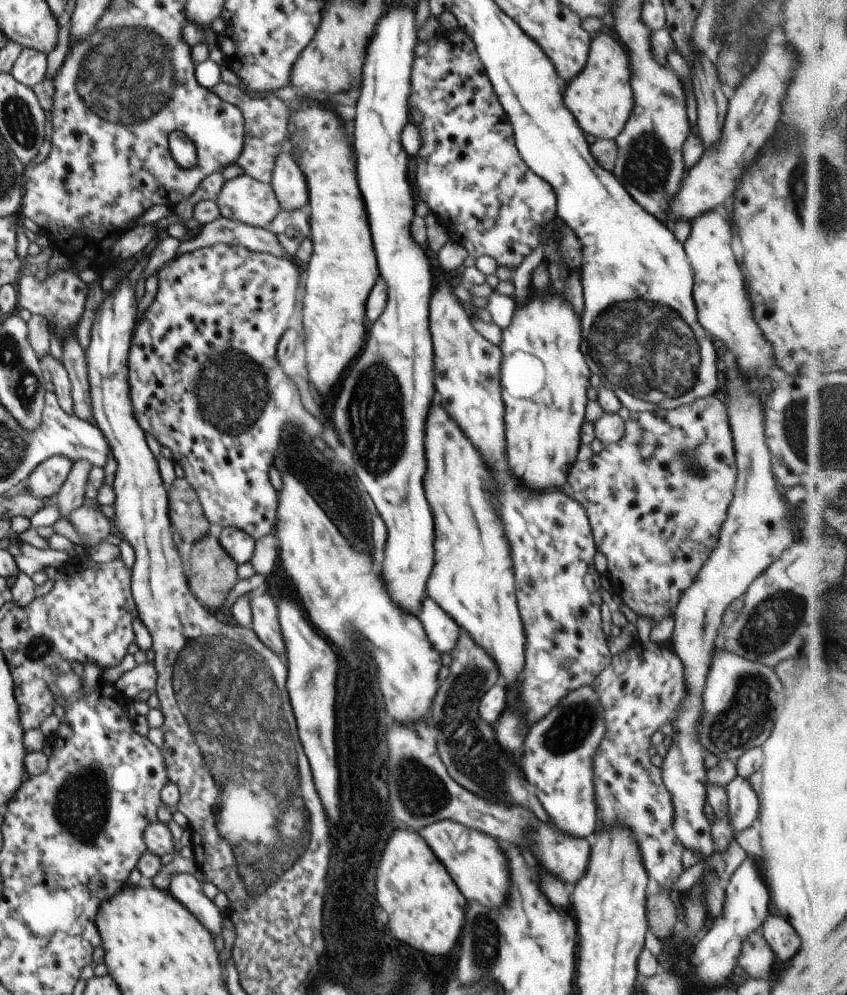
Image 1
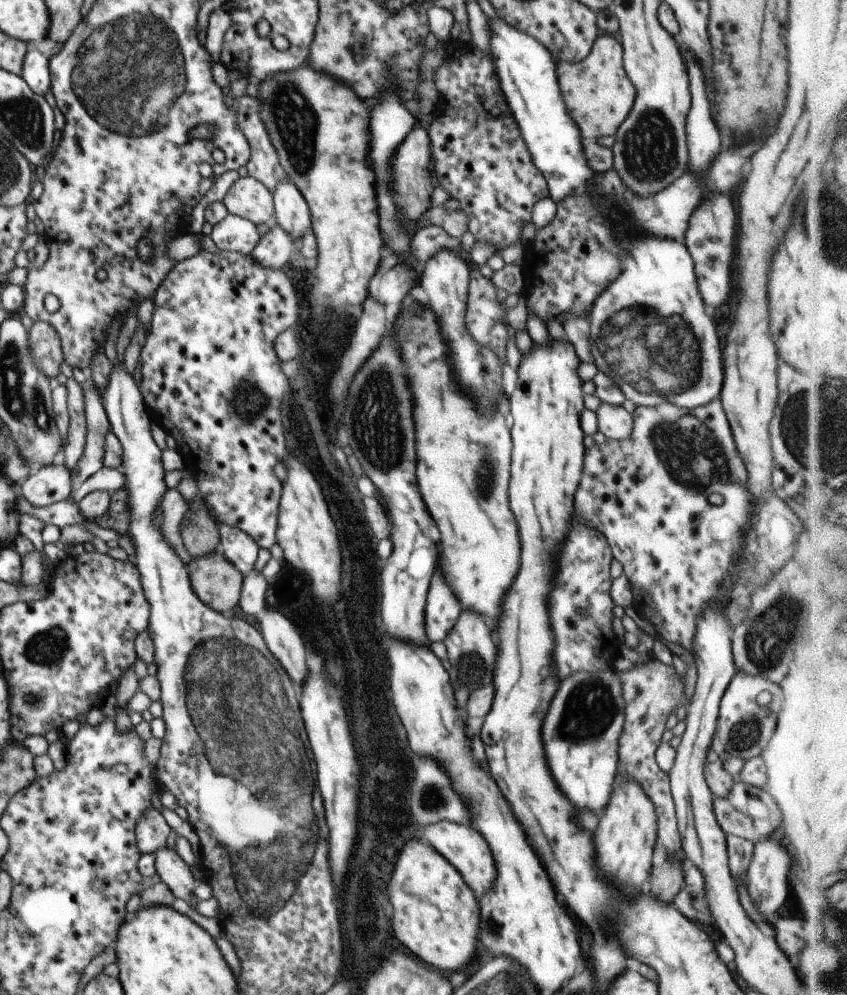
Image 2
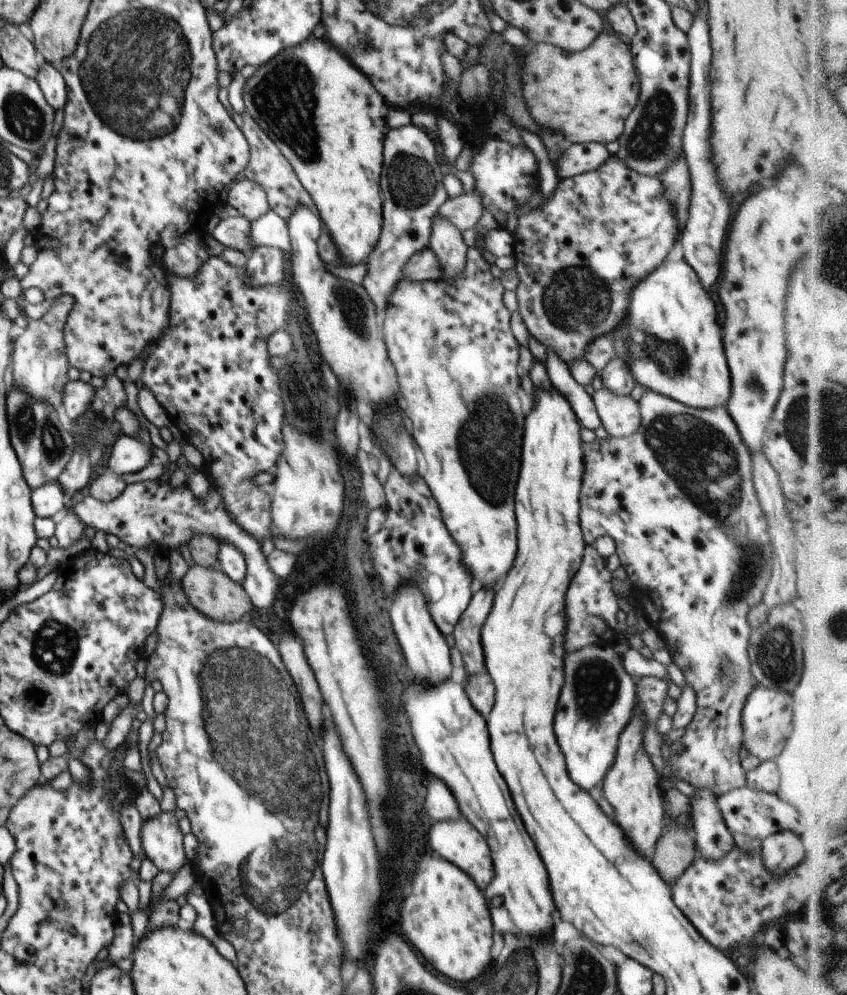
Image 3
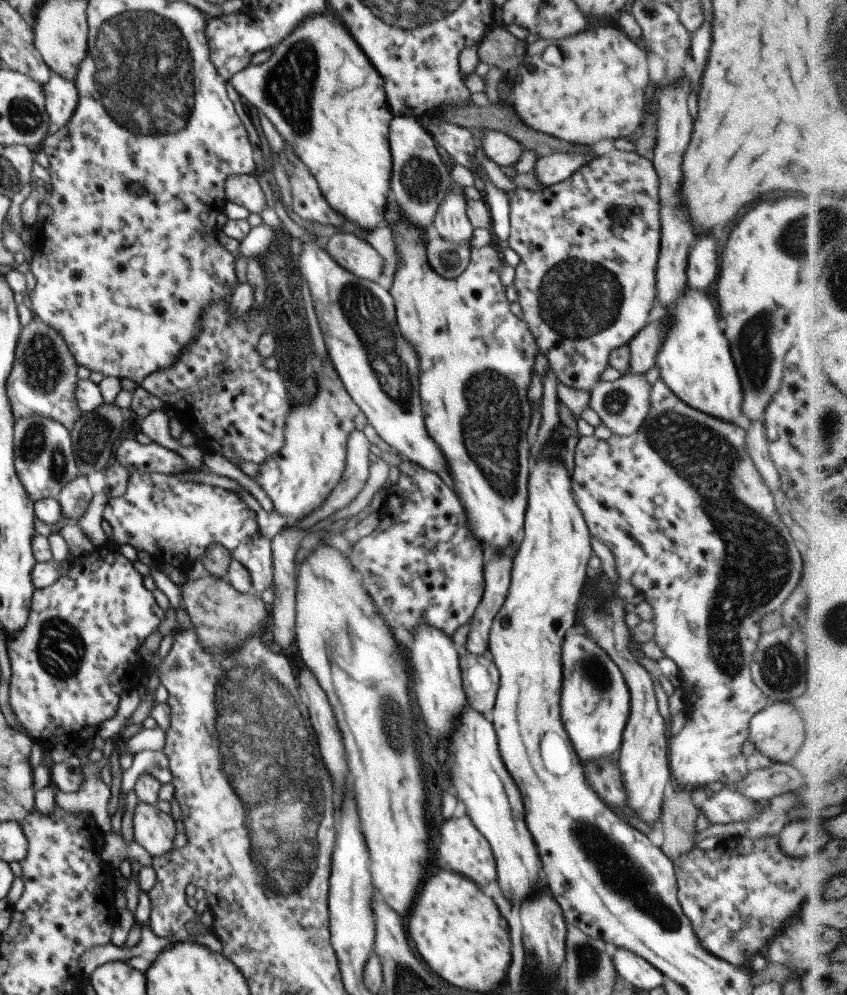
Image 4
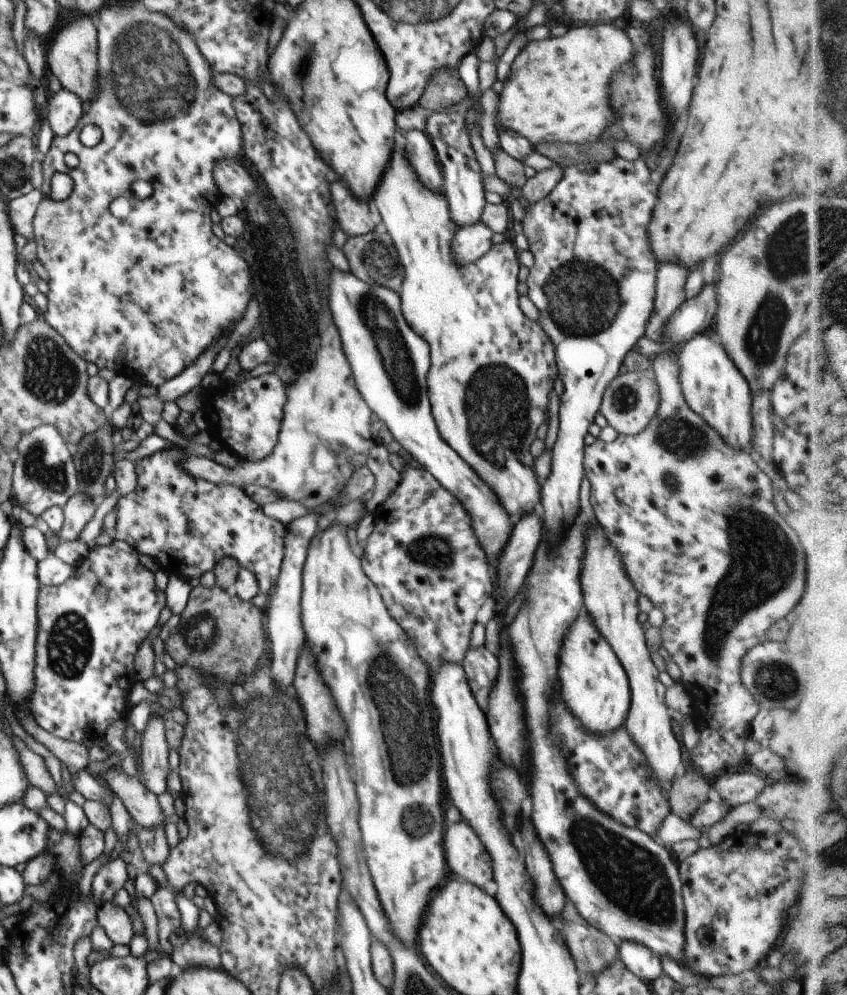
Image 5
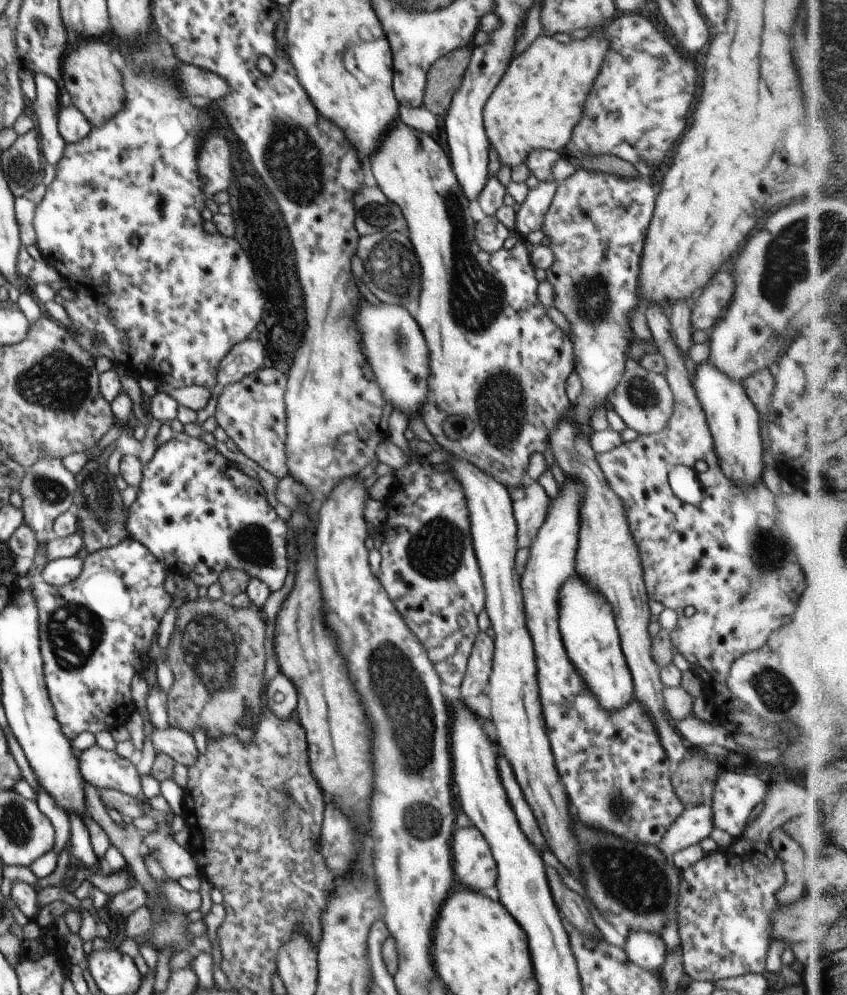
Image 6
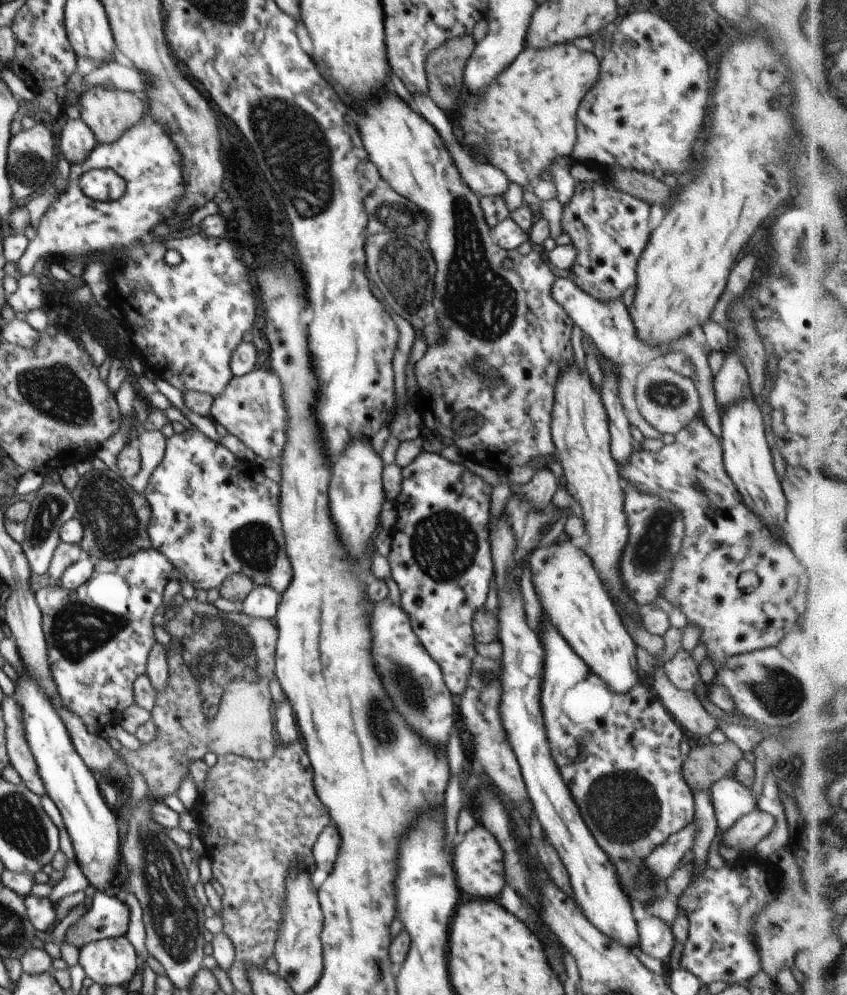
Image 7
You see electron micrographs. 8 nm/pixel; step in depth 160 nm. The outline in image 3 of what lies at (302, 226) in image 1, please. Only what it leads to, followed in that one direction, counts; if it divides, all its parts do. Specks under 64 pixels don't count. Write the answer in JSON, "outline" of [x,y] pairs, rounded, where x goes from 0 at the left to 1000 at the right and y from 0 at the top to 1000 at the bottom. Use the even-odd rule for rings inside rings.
{"outline":[[[302,248],[293,255],[289,284],[300,289],[323,286],[333,282],[339,255],[326,248]]]}

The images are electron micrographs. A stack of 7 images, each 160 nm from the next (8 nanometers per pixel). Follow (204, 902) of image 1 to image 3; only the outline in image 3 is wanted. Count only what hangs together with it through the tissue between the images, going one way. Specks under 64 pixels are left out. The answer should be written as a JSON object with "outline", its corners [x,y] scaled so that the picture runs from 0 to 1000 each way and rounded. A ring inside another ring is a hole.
{"outline":[[[204,810],[185,821],[172,823],[166,829],[166,850],[189,875],[209,877],[220,868],[215,850],[215,836]]]}

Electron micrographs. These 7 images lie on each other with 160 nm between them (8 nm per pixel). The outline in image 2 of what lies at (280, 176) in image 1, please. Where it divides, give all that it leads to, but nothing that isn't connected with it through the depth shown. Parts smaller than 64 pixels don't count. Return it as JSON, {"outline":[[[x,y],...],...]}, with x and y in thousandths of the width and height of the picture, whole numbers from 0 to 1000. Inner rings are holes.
{"outline":[[[334,180],[322,195],[323,222],[351,242],[367,229],[367,213],[353,189],[342,181]]]}

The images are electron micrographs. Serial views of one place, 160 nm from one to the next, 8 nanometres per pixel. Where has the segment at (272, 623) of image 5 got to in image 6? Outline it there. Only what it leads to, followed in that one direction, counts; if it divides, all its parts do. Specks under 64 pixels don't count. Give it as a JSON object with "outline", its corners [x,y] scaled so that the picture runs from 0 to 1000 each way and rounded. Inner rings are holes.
{"outline":[[[328,675],[314,689],[314,704],[320,720],[329,724],[341,724],[349,715],[349,693],[347,687]]]}

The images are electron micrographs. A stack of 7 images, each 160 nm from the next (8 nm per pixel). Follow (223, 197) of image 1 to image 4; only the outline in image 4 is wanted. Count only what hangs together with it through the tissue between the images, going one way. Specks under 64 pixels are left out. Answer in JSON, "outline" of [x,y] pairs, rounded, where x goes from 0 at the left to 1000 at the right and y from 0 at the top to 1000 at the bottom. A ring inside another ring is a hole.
{"outline":[[[300,175],[274,176],[267,180],[266,196],[269,202],[307,215],[314,207],[312,193]]]}

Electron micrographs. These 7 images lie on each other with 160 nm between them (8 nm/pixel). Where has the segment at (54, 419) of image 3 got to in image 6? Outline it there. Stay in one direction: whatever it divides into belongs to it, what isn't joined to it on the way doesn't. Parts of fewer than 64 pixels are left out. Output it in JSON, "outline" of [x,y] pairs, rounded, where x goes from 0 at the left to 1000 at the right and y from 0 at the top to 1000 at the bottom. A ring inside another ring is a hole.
{"outline":[[[50,458],[45,460],[35,472],[28,474],[28,480],[24,486],[21,494],[26,498],[26,513],[28,517],[28,526],[43,535],[43,541],[47,546],[55,545],[55,537],[63,533],[64,523],[86,512],[89,496],[92,494],[92,486],[89,478],[78,471],[73,460],[61,460],[61,458]]]}

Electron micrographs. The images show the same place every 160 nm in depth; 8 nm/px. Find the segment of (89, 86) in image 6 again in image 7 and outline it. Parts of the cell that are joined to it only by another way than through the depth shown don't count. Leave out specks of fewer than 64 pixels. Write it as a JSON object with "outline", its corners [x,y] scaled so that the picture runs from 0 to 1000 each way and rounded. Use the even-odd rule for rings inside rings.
{"outline":[[[115,85],[104,88],[92,98],[96,121],[109,131],[115,144],[131,145],[137,143],[156,125],[161,127],[170,119],[170,104],[156,92],[137,90],[126,85]]]}

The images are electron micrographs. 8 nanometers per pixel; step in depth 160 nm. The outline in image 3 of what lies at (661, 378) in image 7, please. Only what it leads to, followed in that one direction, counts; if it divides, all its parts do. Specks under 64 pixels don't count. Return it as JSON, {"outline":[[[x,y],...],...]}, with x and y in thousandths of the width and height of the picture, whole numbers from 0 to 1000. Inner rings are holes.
{"outline":[[[718,389],[698,396],[710,426],[720,439],[740,439],[757,427],[754,404],[745,397],[731,397]]]}

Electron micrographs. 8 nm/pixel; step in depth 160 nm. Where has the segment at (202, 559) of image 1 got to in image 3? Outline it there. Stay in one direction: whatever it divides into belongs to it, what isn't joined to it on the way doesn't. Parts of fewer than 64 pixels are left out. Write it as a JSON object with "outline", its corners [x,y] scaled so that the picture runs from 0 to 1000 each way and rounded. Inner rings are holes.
{"outline":[[[231,567],[224,569],[215,582],[214,590],[223,606],[234,613],[234,615],[237,615],[247,622],[261,626],[281,625],[288,617],[298,615],[301,611],[286,587],[275,584],[262,573],[244,572],[243,570],[237,570]]]}

